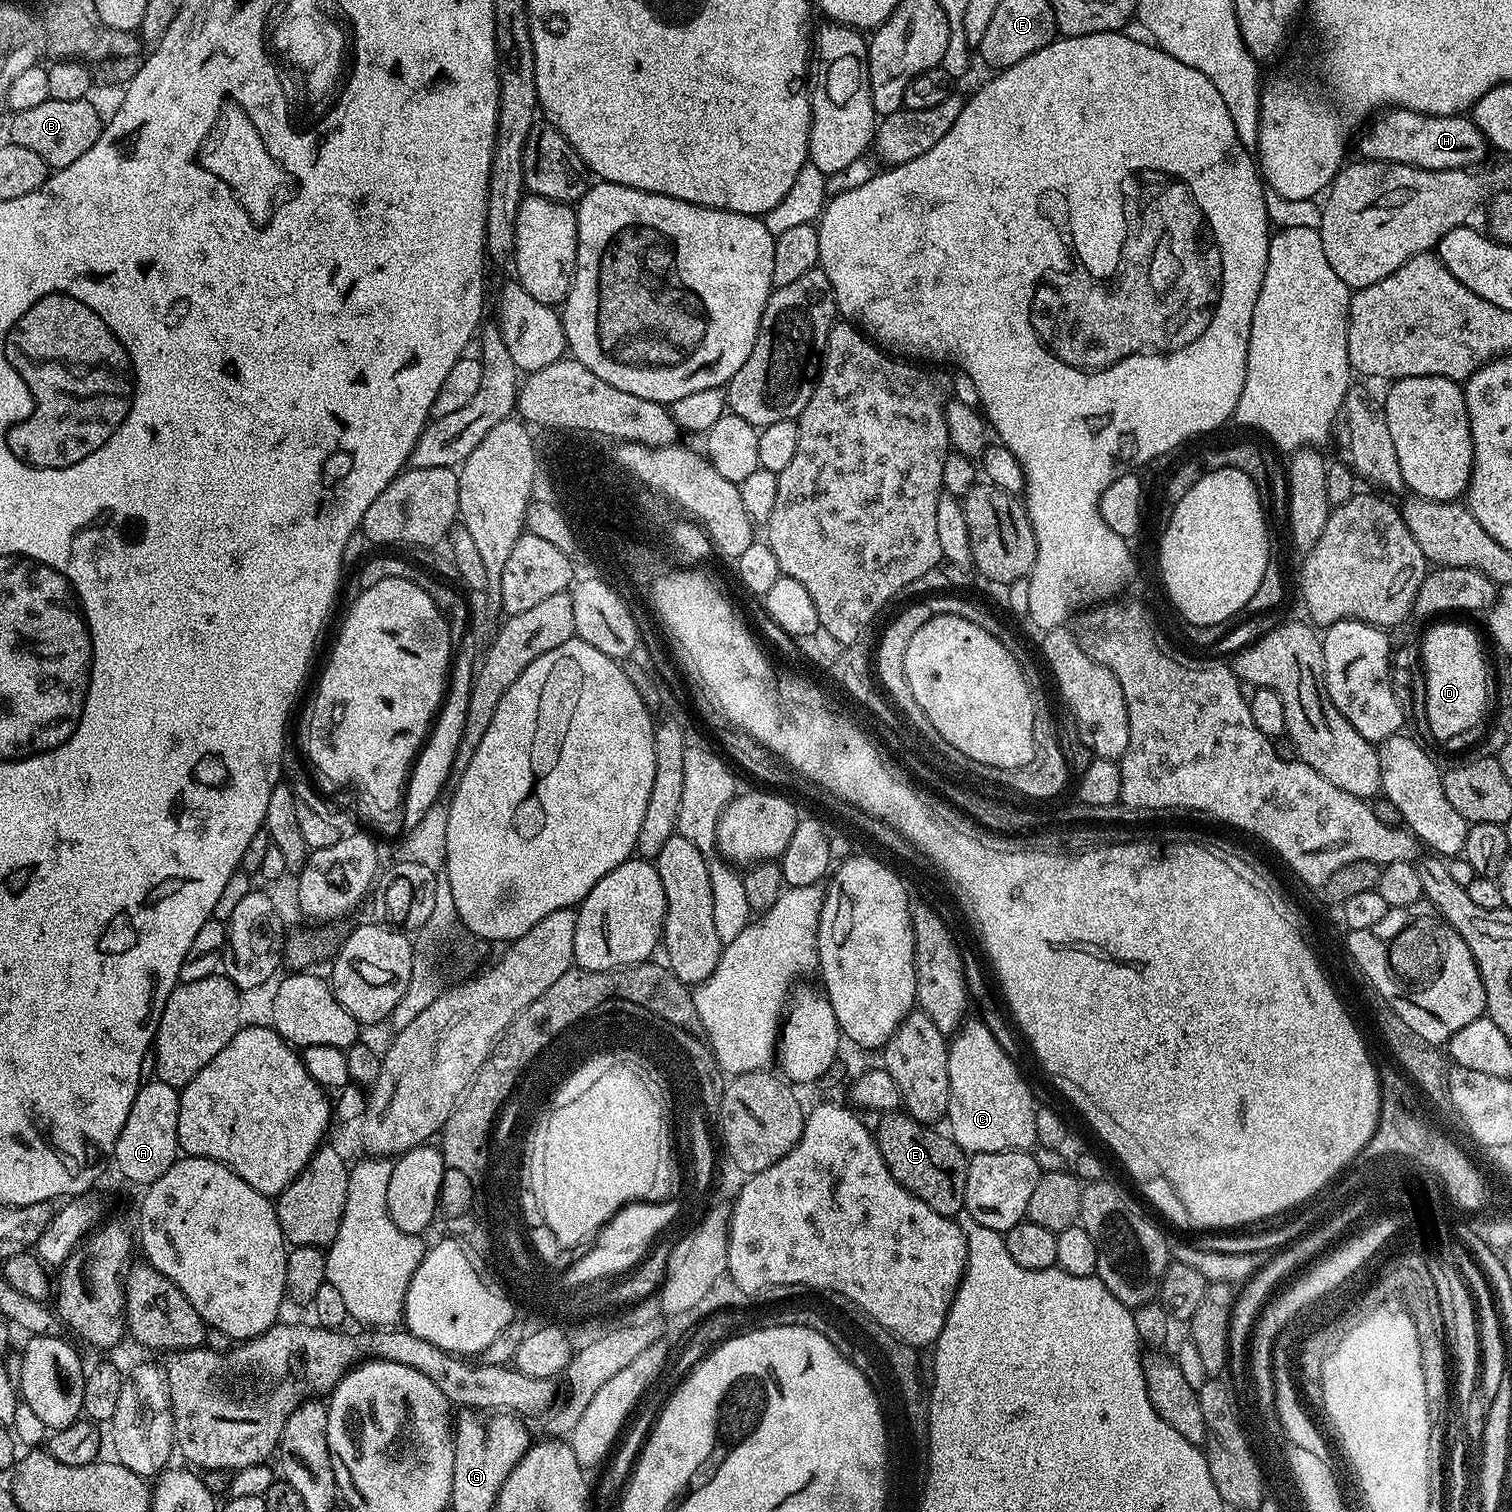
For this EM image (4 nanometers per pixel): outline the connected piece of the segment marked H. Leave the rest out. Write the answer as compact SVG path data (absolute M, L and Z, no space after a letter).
M1392 106L1381 111L1372 122L1360 136L1359 155L1366 160L1389 160L1395 164L1409 164L1437 172L1479 165L1483 161L1480 159L1490 152L1490 145L1476 123L1464 114L1424 116L1420 112L1411 112L1408 108Z

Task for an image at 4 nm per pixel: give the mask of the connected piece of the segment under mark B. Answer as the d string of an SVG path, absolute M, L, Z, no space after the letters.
M50 98L30 110L12 112L7 139L25 150L34 150L34 154L38 154L38 158L42 158L49 169L70 168L100 137L102 119L99 110L90 101L85 98L74 102L58 102Z

